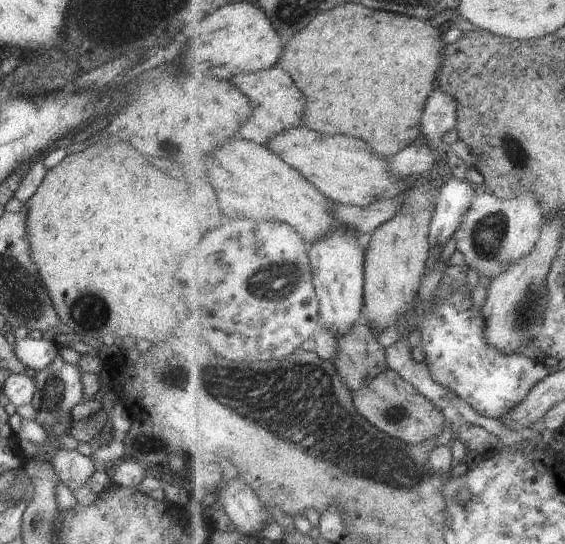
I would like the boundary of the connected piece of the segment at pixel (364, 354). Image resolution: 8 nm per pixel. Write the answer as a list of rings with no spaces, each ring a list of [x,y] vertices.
[[[359,321],[348,335],[337,339],[338,354],[334,364],[345,384],[355,390],[359,385],[370,384],[388,369],[386,347],[377,339],[368,323]]]

